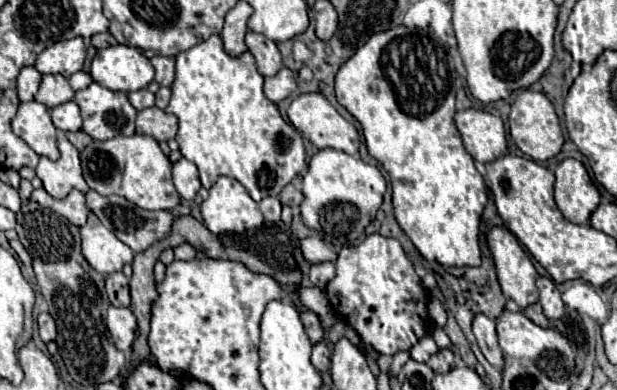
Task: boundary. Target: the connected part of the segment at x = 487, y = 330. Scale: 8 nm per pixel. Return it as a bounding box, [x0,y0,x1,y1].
[472,315,504,371]

